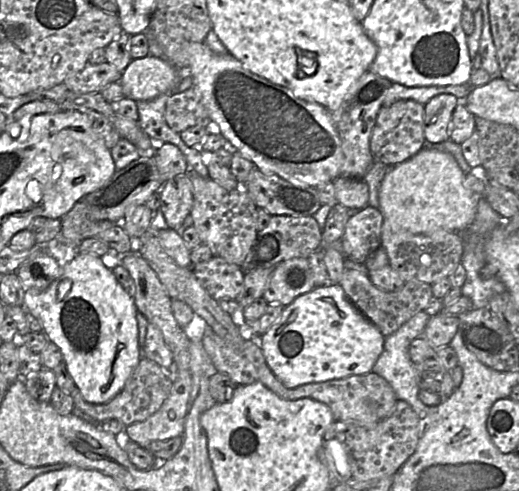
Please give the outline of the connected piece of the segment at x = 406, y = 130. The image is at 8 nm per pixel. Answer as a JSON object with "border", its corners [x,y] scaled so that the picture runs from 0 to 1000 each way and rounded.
{"border":[[[769,204],[751,216],[736,216],[713,279],[713,305],[721,326],[759,338],[800,316],[819,295],[817,214],[796,204]]]}

